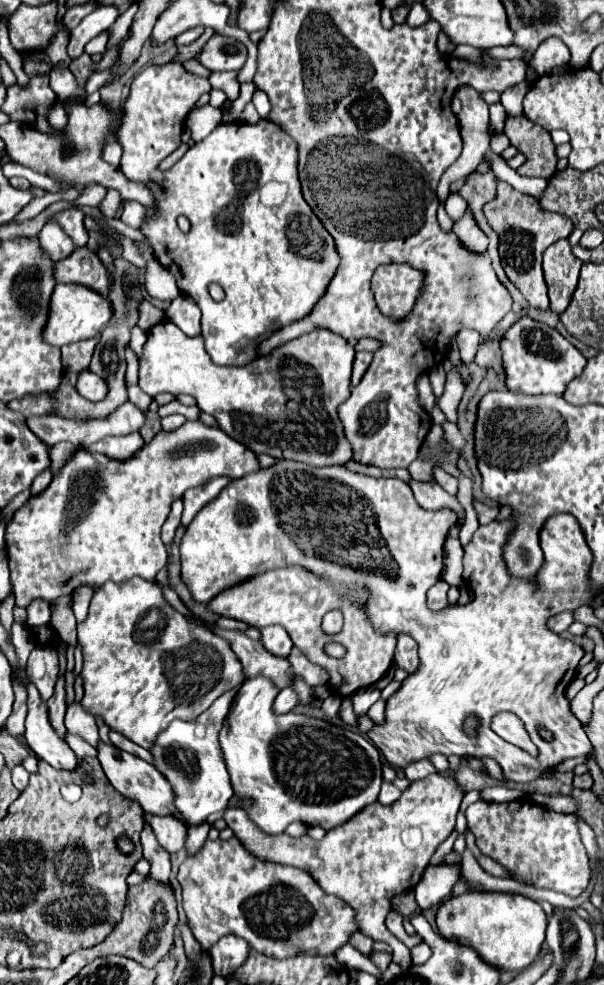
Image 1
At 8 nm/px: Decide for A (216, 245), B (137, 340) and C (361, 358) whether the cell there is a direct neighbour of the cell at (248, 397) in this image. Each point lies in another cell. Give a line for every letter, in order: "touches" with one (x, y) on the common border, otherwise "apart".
A: touches (220, 364)
B: touches (142, 344)
C: touches (351, 369)

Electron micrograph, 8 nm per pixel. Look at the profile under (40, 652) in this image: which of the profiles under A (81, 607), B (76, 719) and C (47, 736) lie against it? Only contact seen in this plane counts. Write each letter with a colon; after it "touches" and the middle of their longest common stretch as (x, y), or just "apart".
A: apart
B: apart
C: touches (37, 691)

